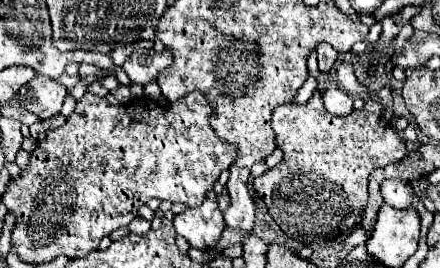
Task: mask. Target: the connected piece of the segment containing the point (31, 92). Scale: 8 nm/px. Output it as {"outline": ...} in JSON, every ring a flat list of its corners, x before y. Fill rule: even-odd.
{"outline":[[37,75,19,91,19,99,23,107,35,113,39,119,49,119,61,111,67,89,55,83,55,79]]}

